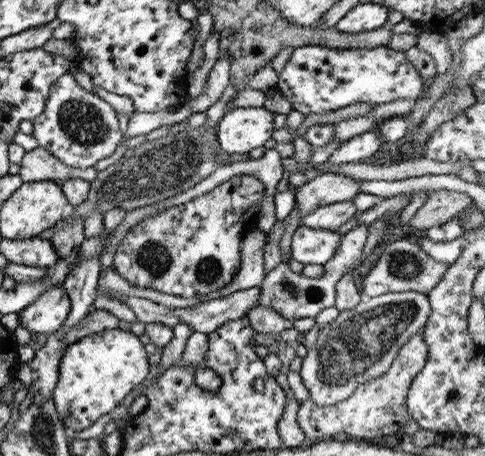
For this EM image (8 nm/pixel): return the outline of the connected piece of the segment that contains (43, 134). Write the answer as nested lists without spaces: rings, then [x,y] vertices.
[[[71,73],[63,74],[53,82],[43,110],[31,121],[31,136],[37,141],[38,147],[65,166],[79,170],[93,168],[99,160],[112,155],[122,140],[115,111],[107,102],[81,88]]]

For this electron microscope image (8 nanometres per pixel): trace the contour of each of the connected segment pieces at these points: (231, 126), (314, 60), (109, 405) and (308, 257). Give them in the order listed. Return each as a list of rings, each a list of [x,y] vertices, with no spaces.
[[[234,108],[222,114],[216,128],[216,141],[221,151],[247,153],[263,146],[274,129],[274,113],[265,108]]]
[[[310,45],[295,47],[295,50],[289,54],[277,79],[274,88],[279,90],[279,94],[292,106],[292,110],[304,115],[321,114],[321,112],[337,110],[337,108],[360,102],[380,105],[399,99],[418,100],[424,95],[427,85],[421,81],[419,74],[405,59],[404,54],[394,52],[390,46],[375,47],[369,50],[333,50],[323,46]]]
[[[118,328],[90,334],[65,348],[58,362],[57,380],[51,393],[55,412],[66,432],[65,436],[71,440],[77,432],[91,426],[99,416],[113,411],[131,389],[146,378],[147,367],[147,355],[138,337],[133,336],[130,331]]]
[[[299,226],[291,234],[290,258],[303,265],[324,265],[337,250],[339,241],[337,231]]]

